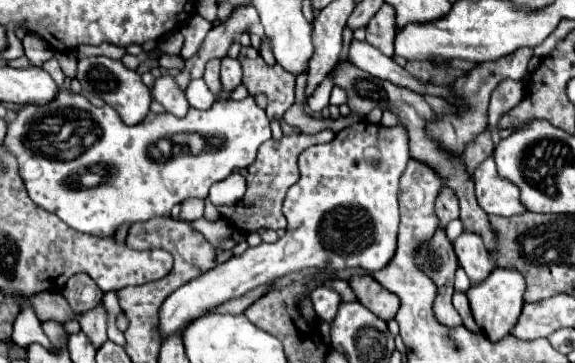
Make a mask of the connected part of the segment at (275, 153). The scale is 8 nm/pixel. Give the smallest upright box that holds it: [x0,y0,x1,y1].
[218,129,334,233]

